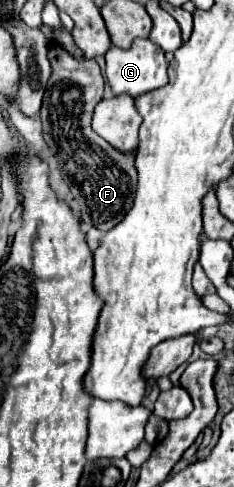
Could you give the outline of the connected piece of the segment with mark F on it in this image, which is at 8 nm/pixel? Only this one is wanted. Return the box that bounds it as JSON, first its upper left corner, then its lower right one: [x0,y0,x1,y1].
[40,45,136,231]

